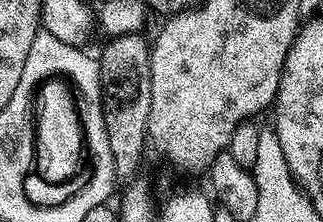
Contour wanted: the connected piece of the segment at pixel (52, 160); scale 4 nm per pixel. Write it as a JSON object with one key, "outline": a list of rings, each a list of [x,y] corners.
{"outline":[[[51,77],[38,89],[36,103],[40,109],[36,117],[36,137],[34,133],[34,155],[38,157],[41,177],[50,183],[70,180],[80,167],[84,157],[84,133],[81,127],[80,112],[71,84],[60,77]]]}

